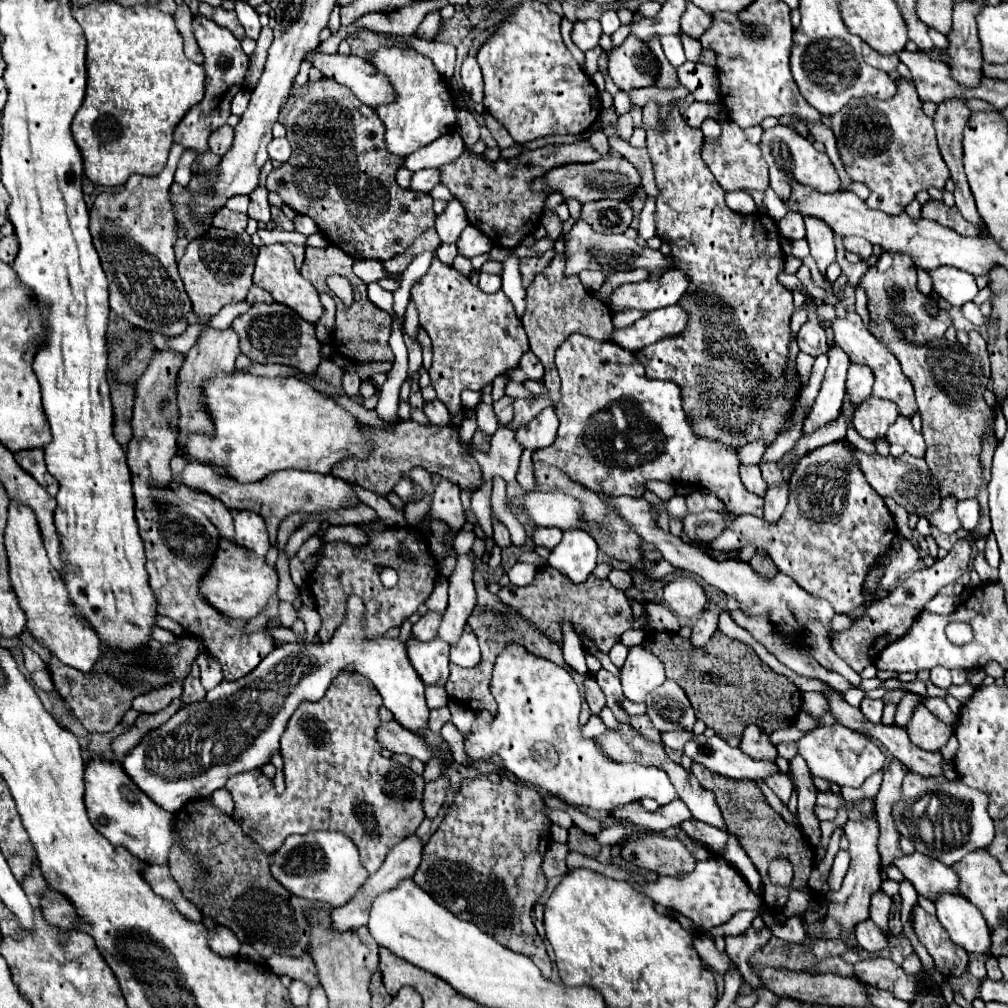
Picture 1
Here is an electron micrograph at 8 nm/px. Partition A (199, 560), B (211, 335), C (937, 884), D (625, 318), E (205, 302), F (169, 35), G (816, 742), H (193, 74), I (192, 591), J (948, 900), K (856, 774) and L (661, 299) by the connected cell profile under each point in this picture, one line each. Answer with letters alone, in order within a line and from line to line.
A I
B
C
D
E
F H
G K
J
L

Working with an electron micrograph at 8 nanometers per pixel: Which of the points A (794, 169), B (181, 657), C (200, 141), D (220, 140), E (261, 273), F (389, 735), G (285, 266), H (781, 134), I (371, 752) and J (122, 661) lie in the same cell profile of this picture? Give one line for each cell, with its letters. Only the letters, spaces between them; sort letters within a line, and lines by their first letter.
A H
B J
C
D
E G
F
I

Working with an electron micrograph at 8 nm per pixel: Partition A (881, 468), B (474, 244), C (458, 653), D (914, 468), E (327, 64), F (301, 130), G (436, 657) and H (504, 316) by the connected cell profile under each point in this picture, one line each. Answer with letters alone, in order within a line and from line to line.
A D
B
C
E
F
G
H

